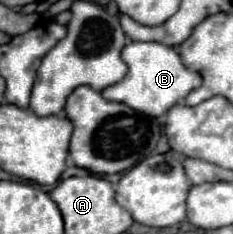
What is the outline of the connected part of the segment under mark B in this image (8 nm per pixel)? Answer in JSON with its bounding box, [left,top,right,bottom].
[101,42,201,118]

